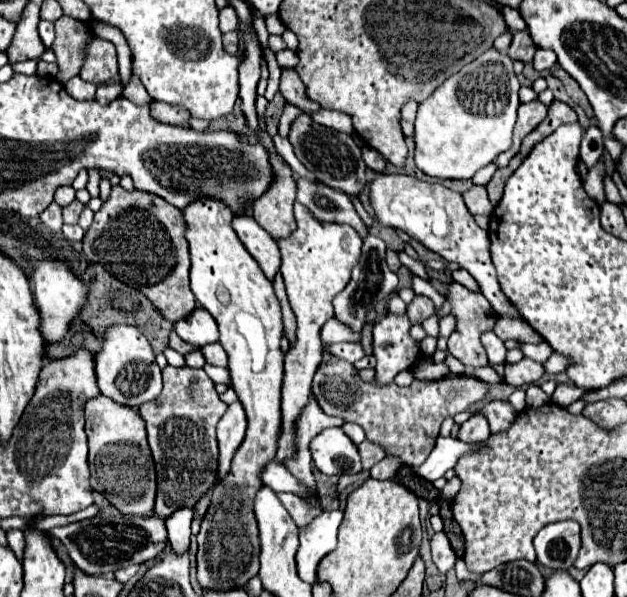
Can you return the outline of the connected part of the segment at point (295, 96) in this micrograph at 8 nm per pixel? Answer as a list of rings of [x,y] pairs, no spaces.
[[[283,70],[281,74],[281,86],[279,86],[279,92],[283,94],[283,98],[301,108],[303,112],[307,114],[315,114],[321,110],[321,106],[317,106],[317,102],[313,102],[307,94],[305,94],[305,84],[301,82],[299,74],[295,70]]]

